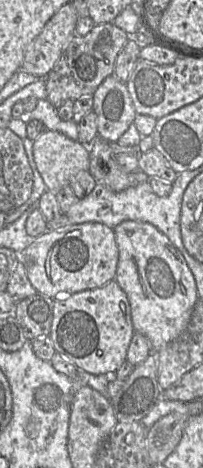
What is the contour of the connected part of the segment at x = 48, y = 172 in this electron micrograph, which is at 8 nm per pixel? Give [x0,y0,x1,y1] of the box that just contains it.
[33,130,90,194]

